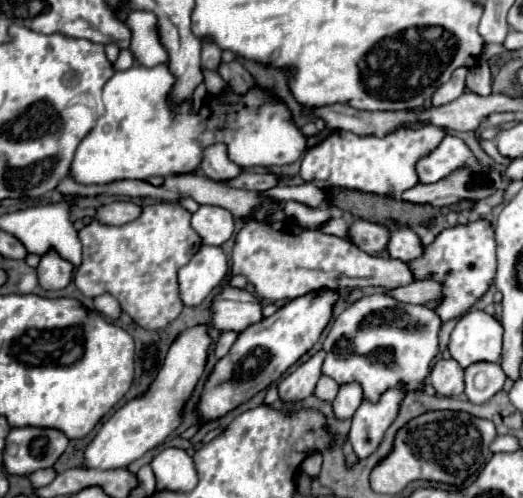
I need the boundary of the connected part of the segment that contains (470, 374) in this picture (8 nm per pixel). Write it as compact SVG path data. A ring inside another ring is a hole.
M477 362L465 368L465 396L473 404L485 404L493 398L505 382L505 372L499 364Z

